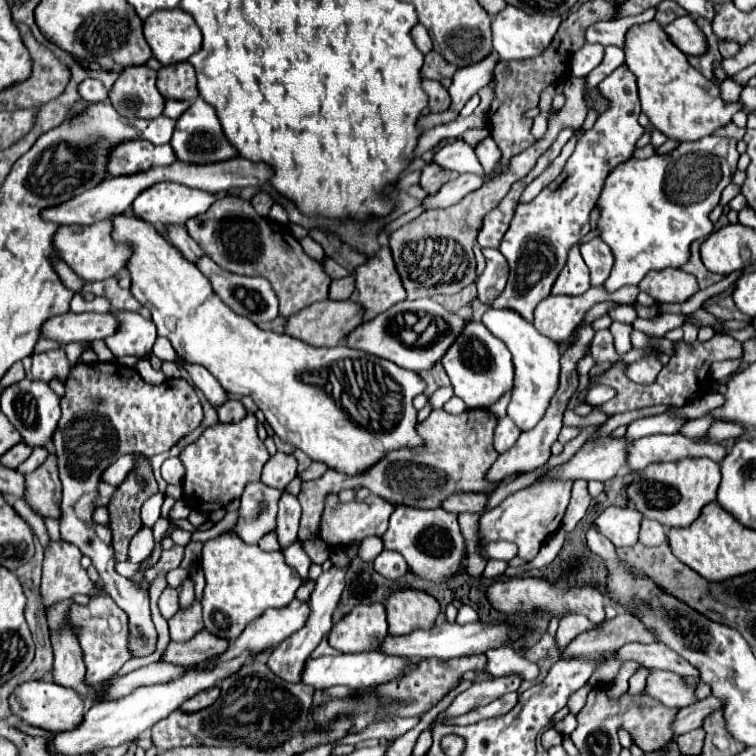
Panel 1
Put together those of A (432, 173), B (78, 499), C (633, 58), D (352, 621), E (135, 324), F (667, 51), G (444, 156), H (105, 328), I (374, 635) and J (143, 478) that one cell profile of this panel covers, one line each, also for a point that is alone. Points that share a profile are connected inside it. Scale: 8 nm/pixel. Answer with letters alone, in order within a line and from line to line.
A
B
C F
D I
E
G
H
J

